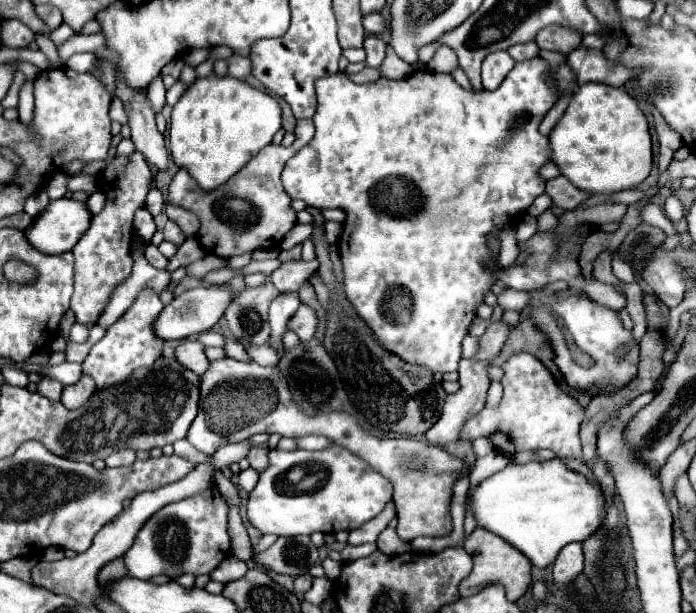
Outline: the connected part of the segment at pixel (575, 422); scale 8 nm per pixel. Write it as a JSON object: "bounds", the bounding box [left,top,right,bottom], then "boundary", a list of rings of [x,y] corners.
{"bounds":[460,352,584,460],"boundary":[[[518,352],[510,356],[502,364],[504,376],[502,386],[504,394],[498,406],[494,406],[494,412],[488,412],[488,406],[482,408],[476,416],[472,416],[468,422],[464,422],[460,430],[462,440],[476,440],[486,438],[494,444],[494,448],[506,454],[506,440],[512,448],[512,452],[524,452],[524,450],[552,450],[558,458],[578,458],[582,460],[582,446],[578,438],[580,420],[584,418],[584,408],[578,406],[574,398],[570,398],[550,376],[550,372],[544,368],[544,364],[534,358],[528,352]]]}

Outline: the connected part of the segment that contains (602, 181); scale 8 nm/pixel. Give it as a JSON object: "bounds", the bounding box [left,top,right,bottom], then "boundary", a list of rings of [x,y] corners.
{"bounds":[550,84,652,192],"boundary":[[[584,84],[572,96],[564,116],[556,122],[550,136],[550,160],[560,172],[584,192],[618,192],[636,188],[652,170],[652,144],[648,120],[622,88],[606,84]]]}

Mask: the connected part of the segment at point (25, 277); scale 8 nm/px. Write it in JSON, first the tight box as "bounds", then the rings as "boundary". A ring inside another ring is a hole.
{"bounds":[3,258,38,284],"boundary":[[[11,258],[3,267],[4,276],[16,284],[32,284],[38,278],[38,270],[30,264]]]}

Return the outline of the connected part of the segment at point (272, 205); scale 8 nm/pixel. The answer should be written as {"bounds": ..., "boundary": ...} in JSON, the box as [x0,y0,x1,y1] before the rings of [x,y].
{"bounds":[168,120,314,260],"boundary":[[[298,120],[294,134],[296,140],[292,146],[286,148],[286,146],[268,144],[228,184],[220,186],[214,192],[204,192],[192,180],[192,176],[184,172],[184,168],[176,172],[170,184],[168,202],[188,208],[200,218],[198,242],[204,248],[204,252],[222,256],[226,260],[226,258],[240,256],[244,252],[254,252],[258,248],[280,248],[282,238],[296,224],[296,212],[290,206],[292,202],[290,196],[284,192],[280,174],[284,170],[284,164],[312,140],[314,136],[312,120]]]}

